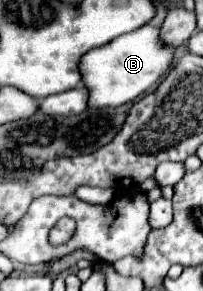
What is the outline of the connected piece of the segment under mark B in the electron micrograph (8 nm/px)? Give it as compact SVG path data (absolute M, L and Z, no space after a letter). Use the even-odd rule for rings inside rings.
M152 25L134 29L110 41L108 45L88 51L78 65L82 87L88 89L88 109L118 107L136 101L136 97L150 89L160 79L160 75L170 69L172 53L174 49L168 49L160 43L158 29Z

